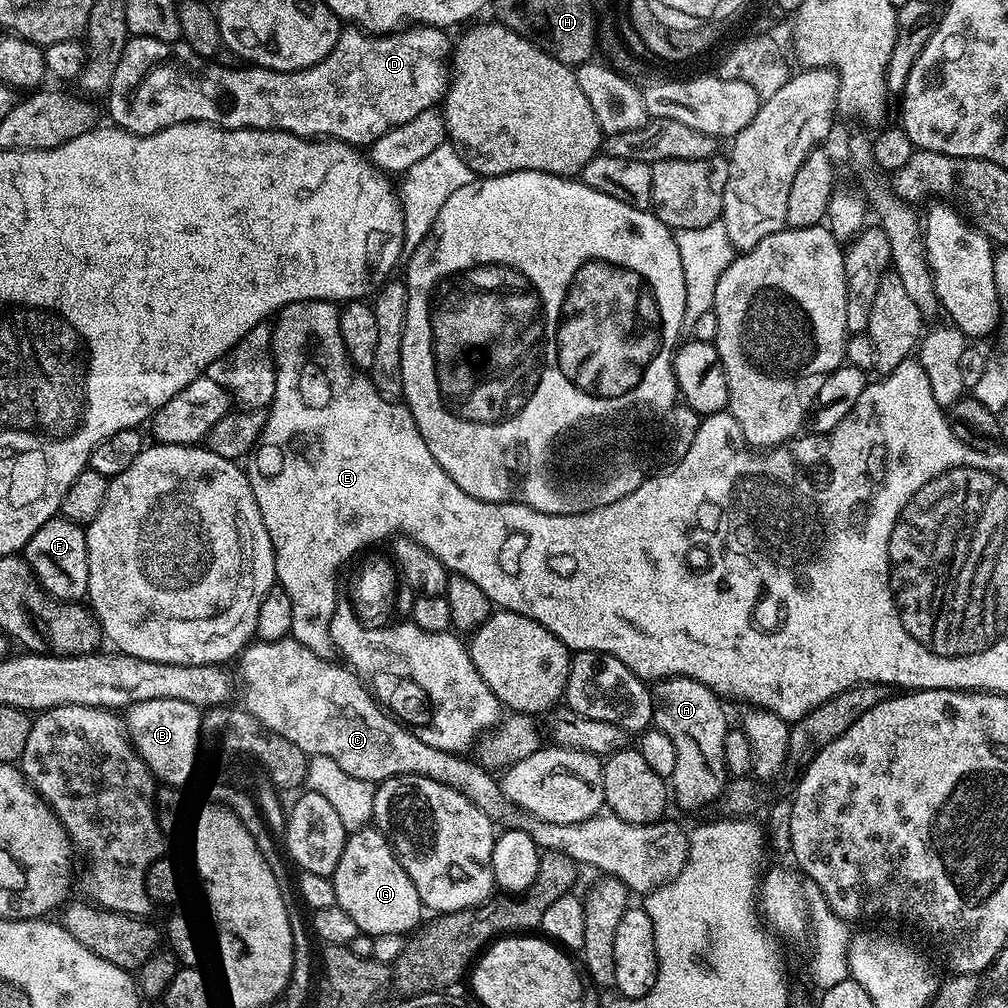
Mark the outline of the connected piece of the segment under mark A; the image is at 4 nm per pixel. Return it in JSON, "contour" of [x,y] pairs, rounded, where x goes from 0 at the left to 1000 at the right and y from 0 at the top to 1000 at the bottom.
{"contour":[[[660,671],[648,678],[645,683],[647,688],[647,712],[650,721],[656,722],[669,736],[673,744],[673,760],[669,760],[669,768],[665,771],[665,782],[669,792],[681,802],[694,802],[705,794],[713,795],[717,791],[720,779],[723,777],[722,761],[718,759],[718,737],[724,721],[722,710],[714,699],[715,691],[706,684],[701,683],[684,671]]]}

